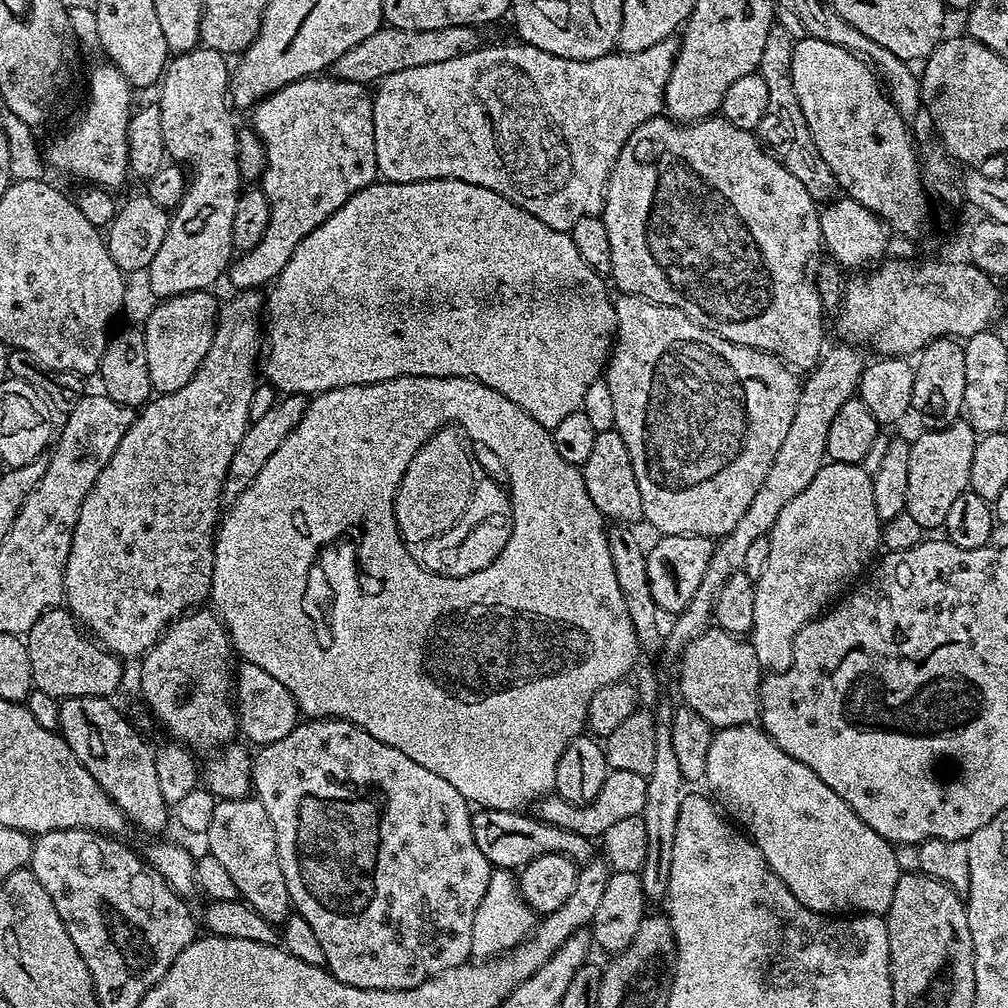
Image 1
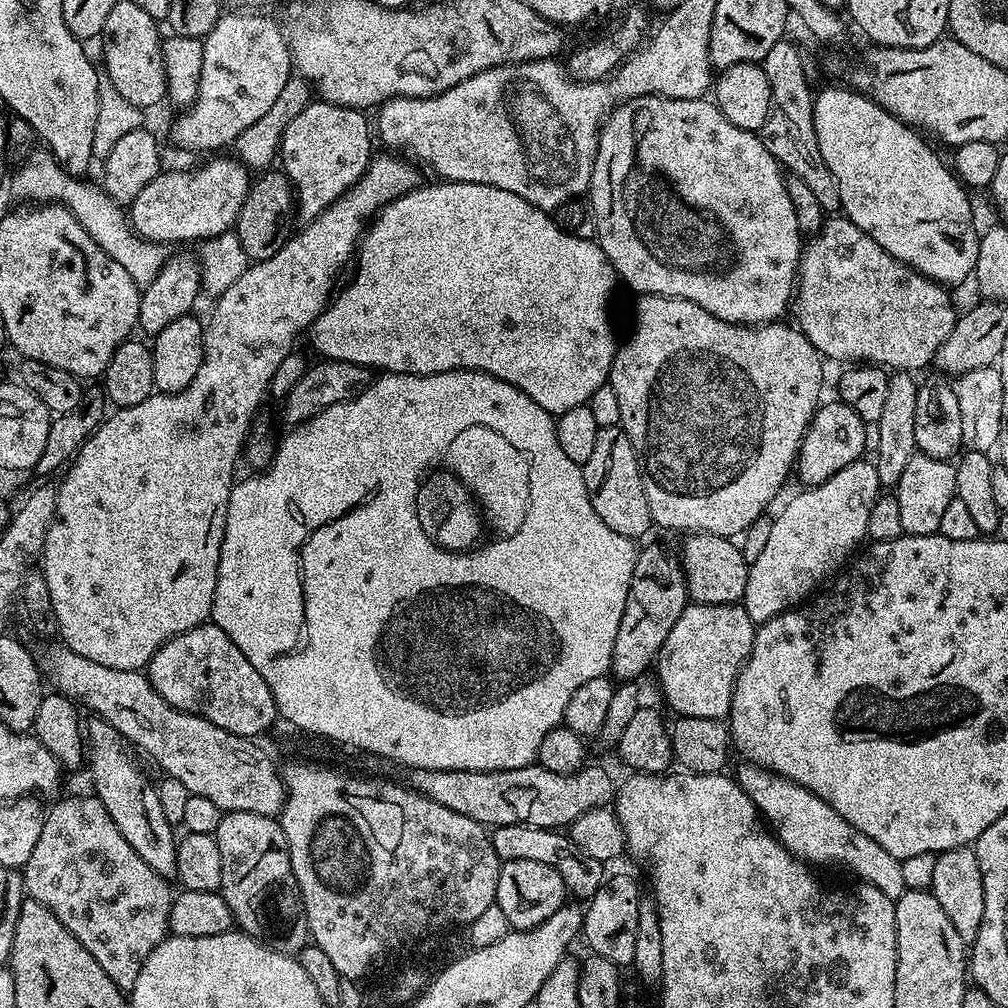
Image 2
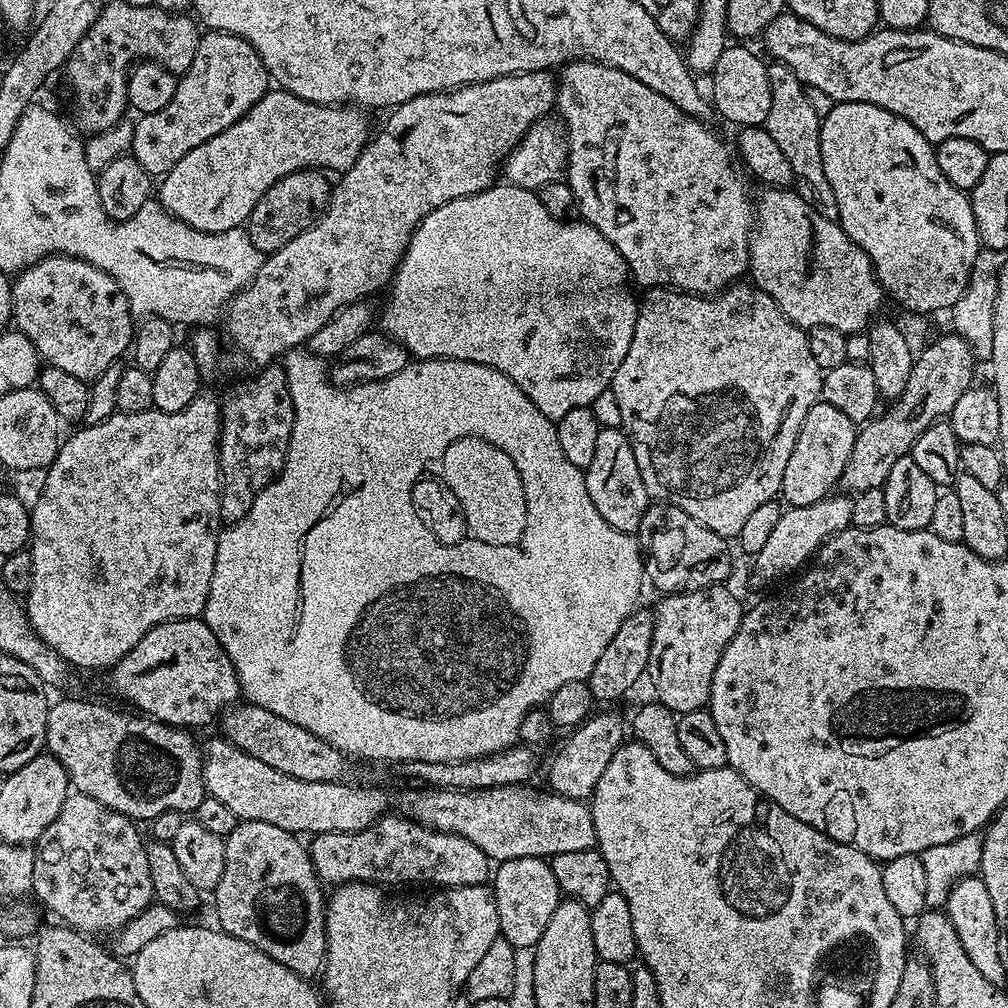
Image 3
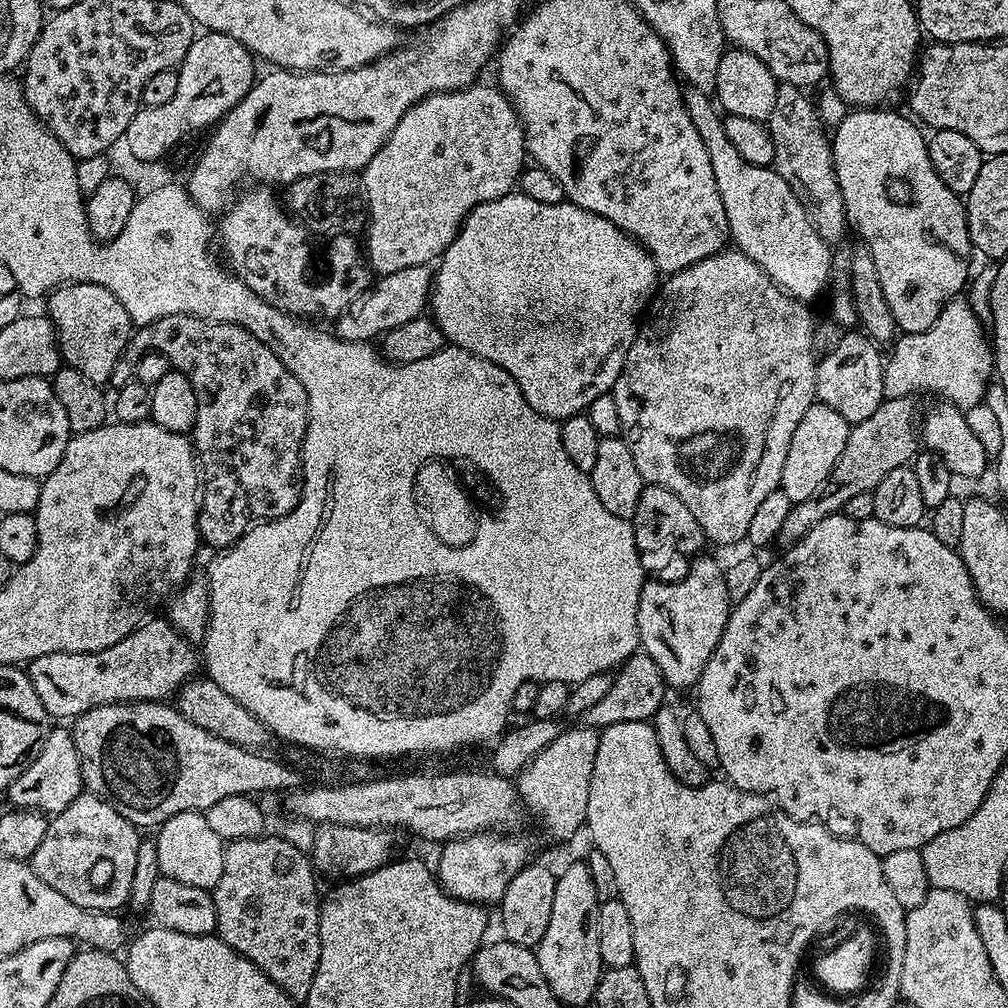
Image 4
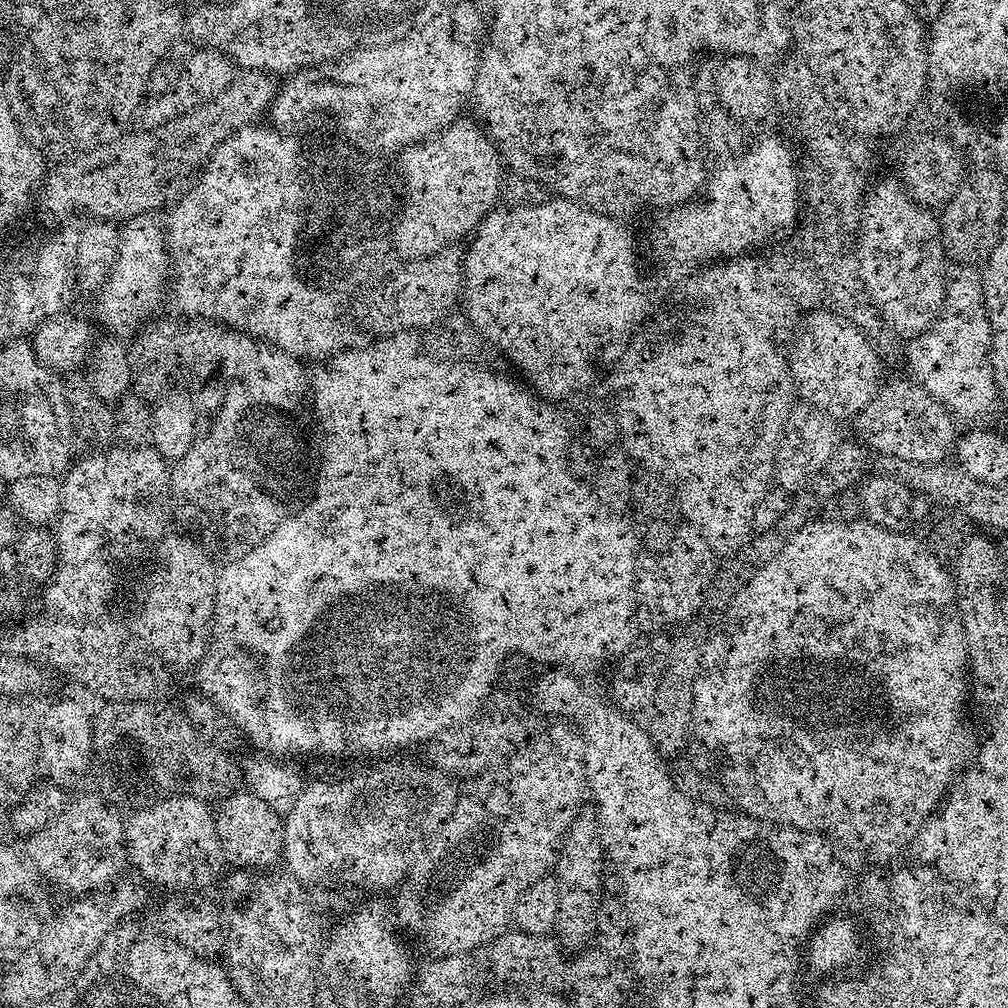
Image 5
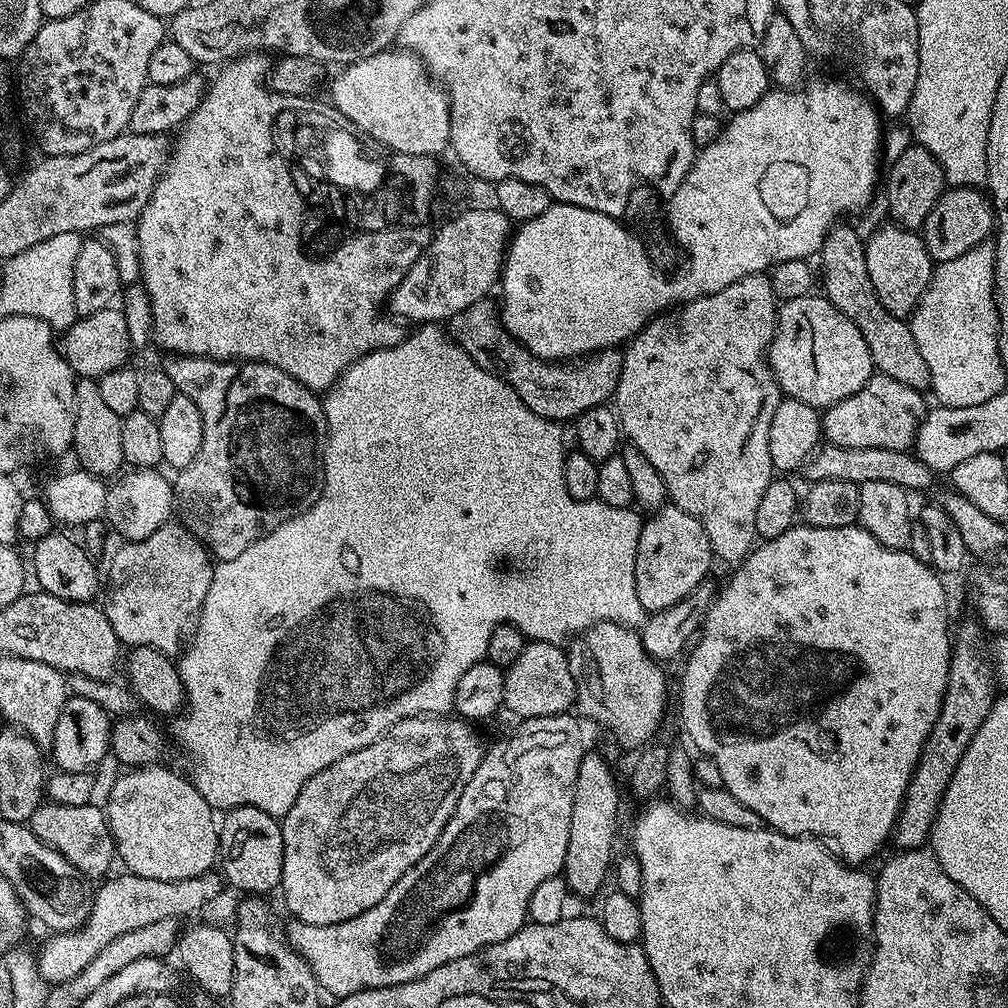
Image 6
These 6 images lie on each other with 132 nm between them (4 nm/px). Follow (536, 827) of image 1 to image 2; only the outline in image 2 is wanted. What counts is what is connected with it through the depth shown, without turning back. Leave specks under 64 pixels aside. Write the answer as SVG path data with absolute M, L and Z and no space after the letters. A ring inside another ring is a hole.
M511 824L491 829L490 835L494 850L499 854L501 861L529 860L530 862L543 862L545 866L554 866L554 870L562 874L562 882L568 887L573 897L593 896L605 882L605 861L590 858L586 850L578 850L578 846L574 846L571 835L563 831L551 828L531 828L525 824Z

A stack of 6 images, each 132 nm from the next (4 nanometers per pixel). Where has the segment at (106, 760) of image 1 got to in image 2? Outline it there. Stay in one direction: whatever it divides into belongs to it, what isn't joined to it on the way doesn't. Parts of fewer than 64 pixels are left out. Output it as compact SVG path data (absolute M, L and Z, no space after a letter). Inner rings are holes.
M99 718L89 719L86 724L86 768L92 771L94 795L106 806L106 814L114 818L114 826L130 842L130 847L138 853L138 858L154 870L162 879L172 882L176 880L176 845L177 833L174 825L166 822L166 814L162 810L162 802L158 802L157 785L148 781L140 764L131 756L130 745L110 722Z

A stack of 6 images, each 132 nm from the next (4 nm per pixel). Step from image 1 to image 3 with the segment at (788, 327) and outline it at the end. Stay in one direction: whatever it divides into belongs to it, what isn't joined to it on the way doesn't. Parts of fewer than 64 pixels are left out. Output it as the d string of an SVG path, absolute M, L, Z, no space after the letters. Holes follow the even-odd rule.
M574 60L571 64L563 65L558 76L555 111L564 125L565 132L568 133L566 179L568 185L574 190L574 198L578 198L580 216L587 223L596 227L612 243L614 250L618 250L618 254L622 254L622 258L628 264L631 279L637 285L640 283L641 289L674 288L681 292L715 294L723 292L725 288L737 283L743 277L740 275L743 272L745 275L749 271L754 231L754 200L751 195L748 197L748 188L744 185L739 170L732 165L733 149L728 149L708 129L708 126L693 116L688 116L682 110L678 110L678 106L674 106L674 102L662 98L662 94L654 94L654 90L650 90L650 86L638 82L638 78L617 68L600 64L596 60Z

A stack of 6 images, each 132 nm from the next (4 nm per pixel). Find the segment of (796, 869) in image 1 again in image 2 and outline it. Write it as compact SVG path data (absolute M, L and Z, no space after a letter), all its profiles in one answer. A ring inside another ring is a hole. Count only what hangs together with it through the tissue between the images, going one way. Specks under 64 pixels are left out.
M751 762L741 763L741 768L734 772L734 779L740 783L740 788L754 802L756 811L766 821L777 840L785 848L791 850L799 859L809 865L837 864L848 872L853 872L857 881L873 884L882 894L886 894L892 901L906 891L902 882L902 866L894 854L886 854L874 838L866 838L862 830L854 830L838 810L834 810L822 798L798 786L793 780L785 776L777 776L757 768Z

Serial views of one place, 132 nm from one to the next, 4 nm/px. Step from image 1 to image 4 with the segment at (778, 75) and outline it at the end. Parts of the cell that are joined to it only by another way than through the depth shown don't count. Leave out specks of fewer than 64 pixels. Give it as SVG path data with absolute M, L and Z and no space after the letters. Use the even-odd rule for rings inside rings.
M794 82L777 83L774 94L774 110L768 116L766 125L773 139L774 156L772 164L776 172L794 190L798 202L806 210L806 218L814 230L835 246L845 239L844 231L849 231L848 216L844 213L842 190L832 161L832 141L829 133L824 133L824 124L816 113L814 105L808 101L809 93Z

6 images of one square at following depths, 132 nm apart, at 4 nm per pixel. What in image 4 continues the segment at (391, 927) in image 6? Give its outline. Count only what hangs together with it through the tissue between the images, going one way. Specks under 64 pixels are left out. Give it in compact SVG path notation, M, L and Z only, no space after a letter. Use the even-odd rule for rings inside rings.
M565 727L515 777L520 803L529 813L540 819L540 824L556 840L568 840L585 827L590 802L590 778L594 770L594 754L600 749L600 732L595 728ZM495 831L474 832L471 836L457 836L447 841L440 852L440 861L434 864L434 871L440 887L454 898L481 906L495 905L506 894L510 878L518 874L529 863L530 856L524 848L496 848Z

